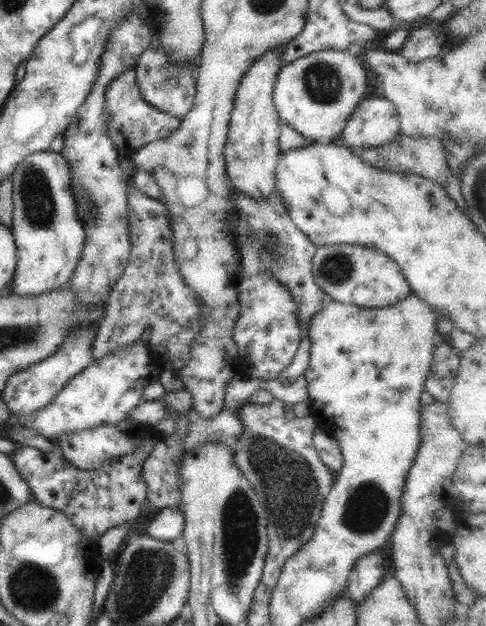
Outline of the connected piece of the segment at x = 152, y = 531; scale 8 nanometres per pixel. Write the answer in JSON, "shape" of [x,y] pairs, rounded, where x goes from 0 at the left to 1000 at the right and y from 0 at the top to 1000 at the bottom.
{"shape":[[[342,810],[317,821],[298,856],[313,864],[358,864],[377,853],[381,824],[370,812]]]}

